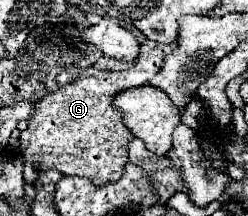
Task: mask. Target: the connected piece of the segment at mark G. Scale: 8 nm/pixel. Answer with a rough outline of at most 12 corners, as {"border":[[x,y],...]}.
{"border":[[176,43],[134,67],[88,67],[38,101],[22,161],[118,181],[134,139],[114,97],[144,87]]}

